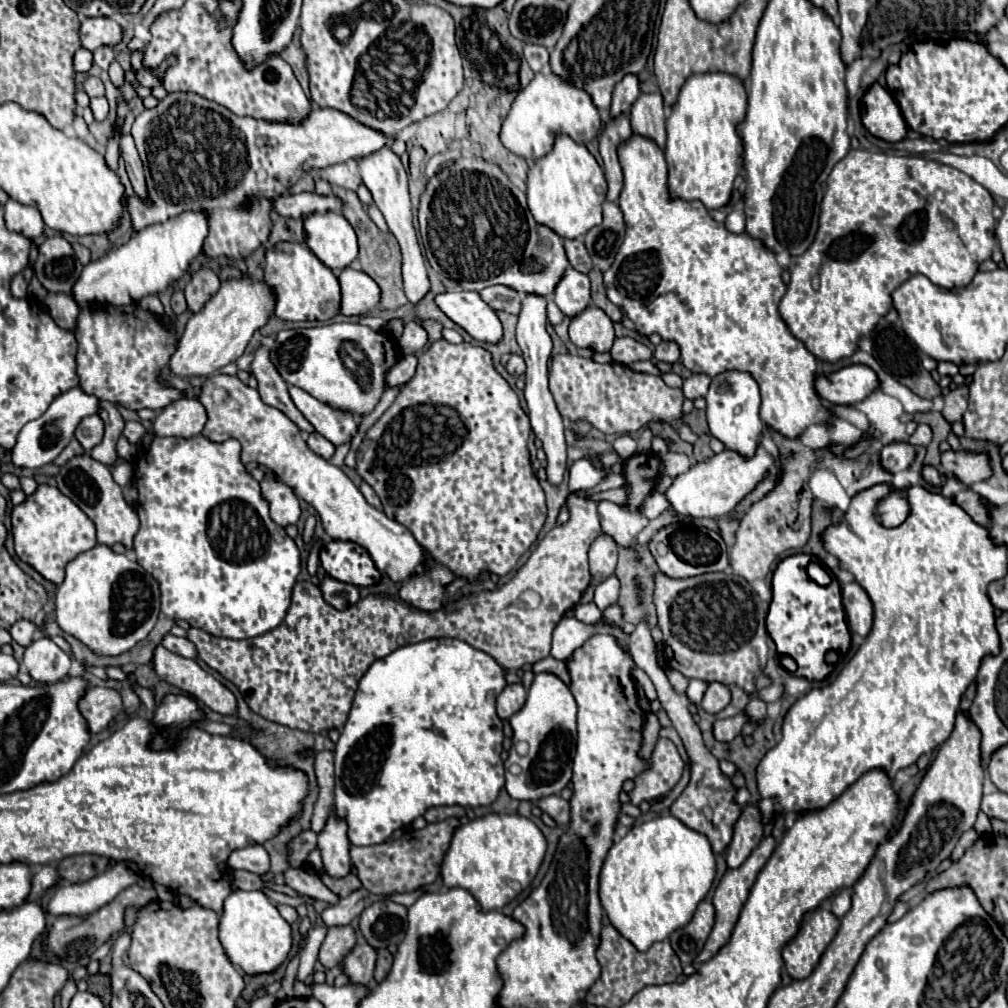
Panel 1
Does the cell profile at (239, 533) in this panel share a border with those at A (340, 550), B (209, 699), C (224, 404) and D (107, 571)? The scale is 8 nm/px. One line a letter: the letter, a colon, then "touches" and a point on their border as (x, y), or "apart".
A: apart
B: apart
C: touches (224, 441)
D: touches (155, 579)

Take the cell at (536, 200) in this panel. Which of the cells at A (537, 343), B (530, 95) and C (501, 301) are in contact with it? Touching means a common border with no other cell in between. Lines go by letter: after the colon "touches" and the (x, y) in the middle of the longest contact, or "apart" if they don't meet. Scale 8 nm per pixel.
A: apart
B: touches (554, 143)
C: apart

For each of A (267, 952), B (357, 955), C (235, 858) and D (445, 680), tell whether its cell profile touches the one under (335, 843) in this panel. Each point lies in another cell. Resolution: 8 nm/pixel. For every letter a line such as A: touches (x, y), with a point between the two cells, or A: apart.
A: apart
B: apart
C: apart
D: touches (346, 827)

